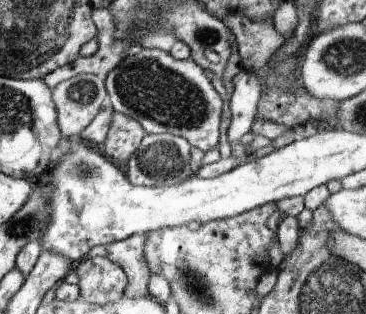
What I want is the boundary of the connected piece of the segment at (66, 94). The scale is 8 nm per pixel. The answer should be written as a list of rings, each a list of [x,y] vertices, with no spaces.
[[[81,74],[66,79],[52,90],[58,111],[60,132],[68,139],[77,137],[100,112],[103,99],[108,96],[103,78],[95,74]]]

